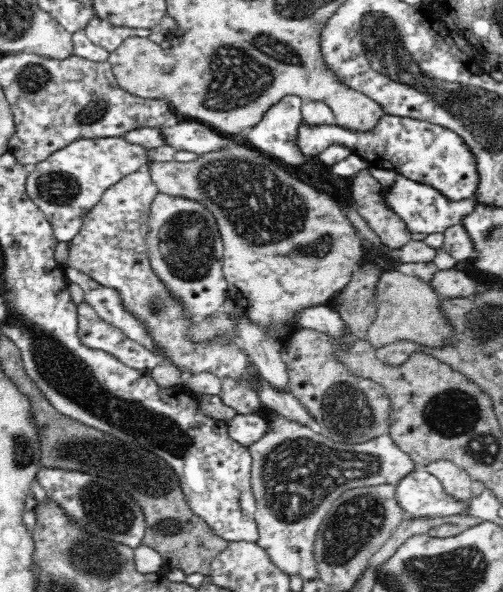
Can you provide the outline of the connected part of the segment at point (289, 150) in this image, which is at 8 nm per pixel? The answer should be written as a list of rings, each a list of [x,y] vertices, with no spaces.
[[[287,95],[284,96],[277,104],[274,104],[263,115],[262,121],[256,127],[251,129],[248,140],[251,142],[252,148],[260,151],[266,156],[277,156],[287,164],[293,166],[301,166],[307,158],[299,151],[295,136],[297,136],[297,128],[302,120],[302,104],[300,96]]]

